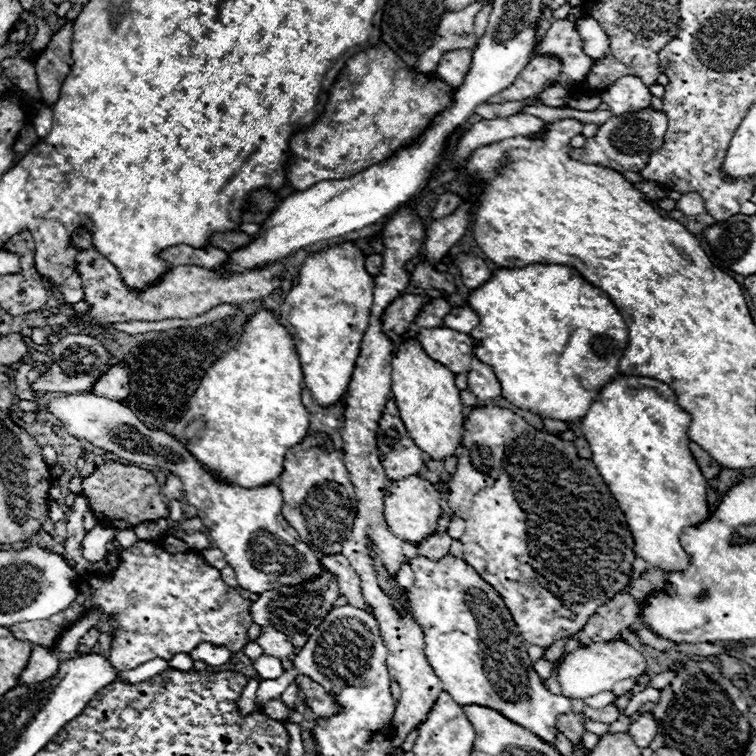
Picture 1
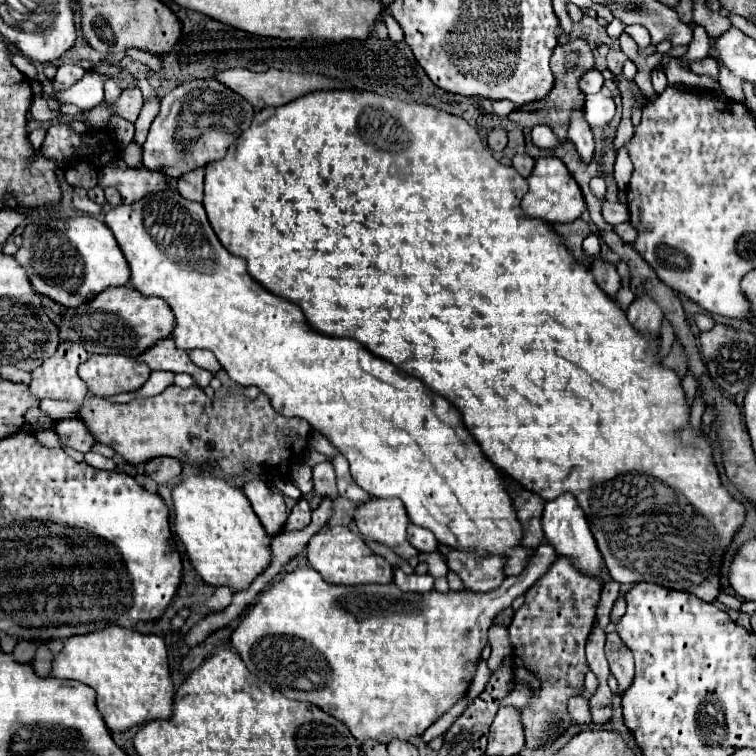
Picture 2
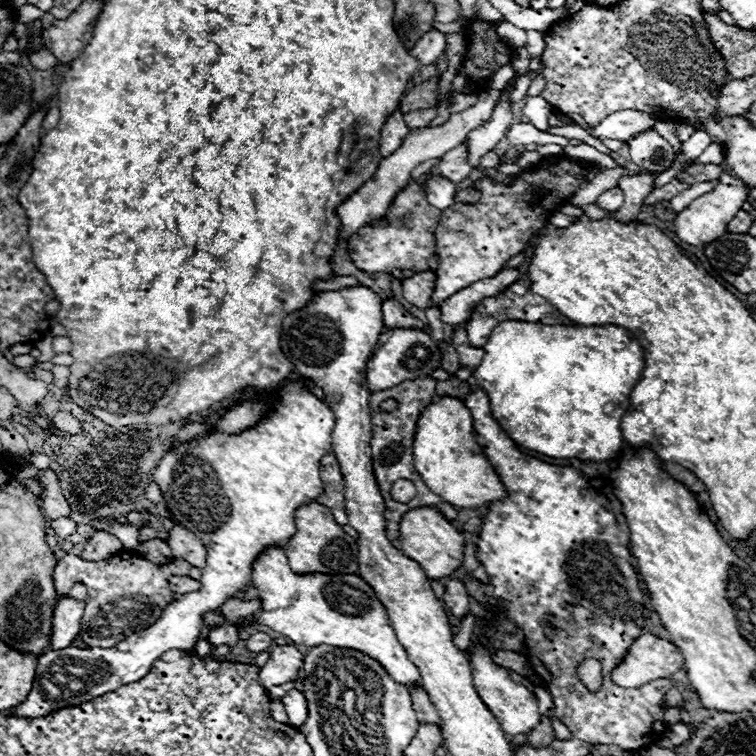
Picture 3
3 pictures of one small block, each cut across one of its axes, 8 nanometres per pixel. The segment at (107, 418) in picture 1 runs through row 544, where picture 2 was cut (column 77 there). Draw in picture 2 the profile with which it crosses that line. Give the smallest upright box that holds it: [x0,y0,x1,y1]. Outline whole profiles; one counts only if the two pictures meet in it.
[14,216,130,308]

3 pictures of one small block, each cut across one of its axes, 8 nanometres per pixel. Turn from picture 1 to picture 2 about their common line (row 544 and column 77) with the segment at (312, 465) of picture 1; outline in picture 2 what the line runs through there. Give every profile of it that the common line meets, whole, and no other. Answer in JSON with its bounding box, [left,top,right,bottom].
[60,286,174,358]

